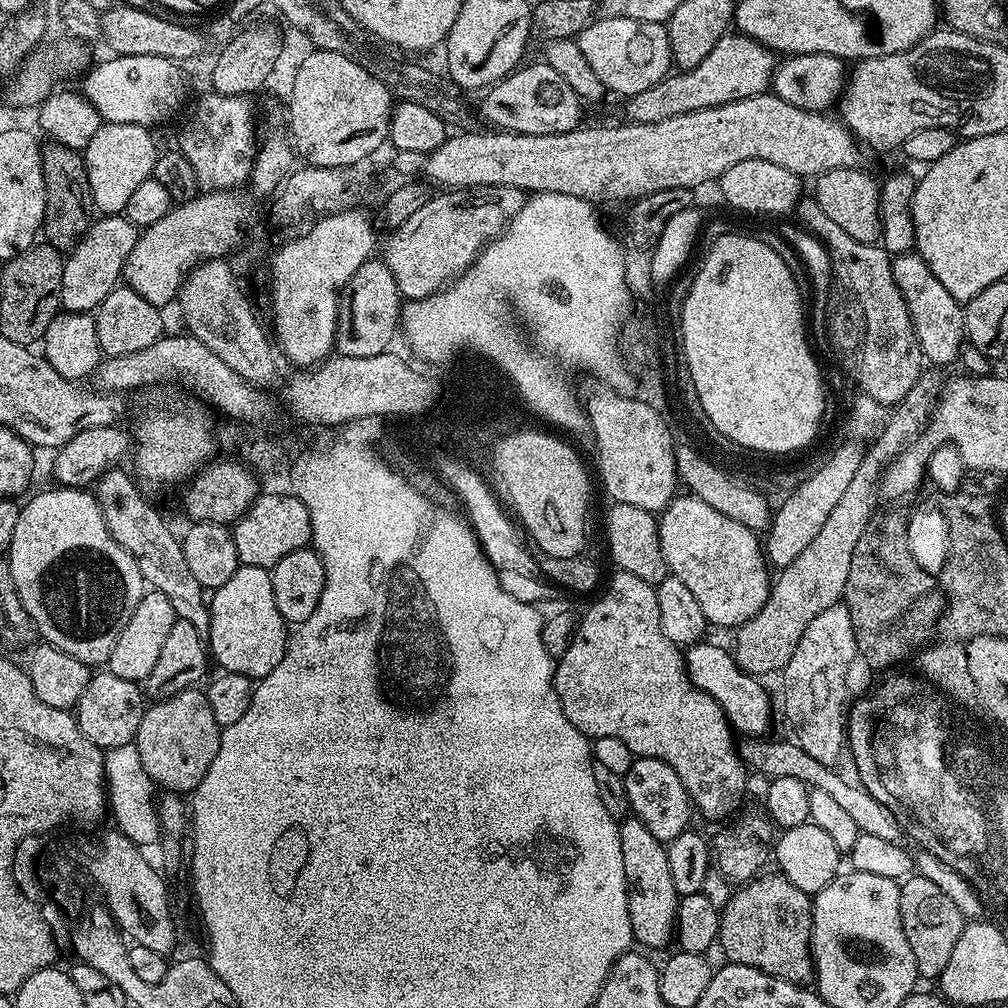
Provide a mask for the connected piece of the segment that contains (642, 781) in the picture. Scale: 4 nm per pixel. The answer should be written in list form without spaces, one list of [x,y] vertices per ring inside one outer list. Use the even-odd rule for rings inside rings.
[[[638,756],[623,779],[631,815],[637,816],[654,838],[670,842],[678,838],[678,834],[689,831],[688,819],[694,816],[694,805],[688,798],[686,786],[682,786],[682,778],[674,774],[674,766],[658,758]]]

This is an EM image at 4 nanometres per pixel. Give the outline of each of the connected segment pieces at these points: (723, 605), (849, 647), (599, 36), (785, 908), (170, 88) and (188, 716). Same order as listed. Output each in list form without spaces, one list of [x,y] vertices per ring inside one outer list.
[[[691,494],[677,495],[672,503],[659,513],[658,523],[660,545],[668,563],[668,571],[690,589],[690,594],[694,594],[694,599],[698,601],[698,606],[702,606],[702,614],[708,619],[709,625],[716,627],[717,624],[720,628],[732,630],[754,618],[754,614],[762,610],[770,587],[770,565],[761,537],[759,540],[756,537],[759,535],[753,529],[742,526],[742,522],[734,522],[734,518],[726,518],[726,514],[718,514],[718,510],[706,506],[706,502]]]
[[[841,602],[827,607],[822,614],[814,618],[806,628],[806,634],[798,642],[790,662],[784,667],[784,712],[796,731],[795,743],[799,744],[810,758],[822,762],[822,766],[835,769],[840,760],[840,755],[846,752],[846,736],[841,731],[841,709],[847,705],[846,694],[850,689],[848,671],[857,663],[853,651],[855,626],[852,621],[849,605]]]
[[[596,18],[581,30],[578,43],[586,62],[590,62],[590,70],[594,70],[605,89],[609,93],[621,92],[624,98],[650,90],[673,67],[668,30],[662,24],[634,22],[634,18]]]
[[[773,874],[773,876],[757,875],[755,878],[747,881],[743,886],[737,887],[737,892],[729,898],[720,908],[720,935],[718,937],[719,947],[724,947],[725,957],[730,958],[731,963],[745,964],[746,966],[754,966],[758,970],[762,970],[766,974],[770,974],[774,978],[782,978],[791,984],[807,985],[813,979],[814,969],[812,967],[812,901],[813,897],[809,893],[798,890],[798,886],[794,886],[794,882],[790,882],[785,876]]]
[[[113,55],[98,66],[93,65],[83,75],[80,88],[103,121],[150,128],[166,121],[186,96],[186,80],[179,68],[175,61],[158,55]]]
[[[199,687],[183,688],[165,700],[149,703],[142,714],[142,722],[138,722],[138,734],[134,743],[146,774],[153,785],[159,786],[164,792],[177,794],[191,794],[206,778],[206,770],[210,770],[210,762],[214,762],[214,754],[218,754],[218,742],[222,729],[218,722],[214,722],[214,714],[210,710],[207,695]]]

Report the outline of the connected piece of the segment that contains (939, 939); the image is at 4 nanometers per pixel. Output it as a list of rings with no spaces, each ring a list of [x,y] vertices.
[[[919,874],[909,875],[900,884],[900,913],[906,942],[910,942],[910,950],[914,950],[917,973],[932,981],[940,977],[942,970],[946,970],[954,942],[958,942],[966,923],[959,906],[942,889],[940,884],[930,882],[930,878]]]

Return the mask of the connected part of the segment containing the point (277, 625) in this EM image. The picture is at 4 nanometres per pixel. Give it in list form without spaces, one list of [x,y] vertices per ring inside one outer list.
[[[243,565],[237,568],[230,582],[211,593],[206,647],[211,659],[215,663],[217,660],[223,671],[242,674],[258,682],[282,662],[289,635],[282,614],[278,614],[278,606],[274,606],[274,586],[269,569]]]

